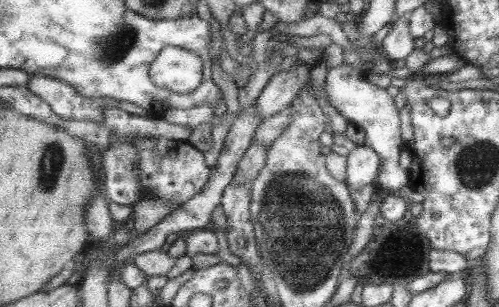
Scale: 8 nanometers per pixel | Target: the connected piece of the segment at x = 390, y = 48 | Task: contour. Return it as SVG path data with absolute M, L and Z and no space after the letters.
M403 16L393 21L392 29L382 38L378 47L382 56L392 62L402 60L418 45L408 30L407 20Z

